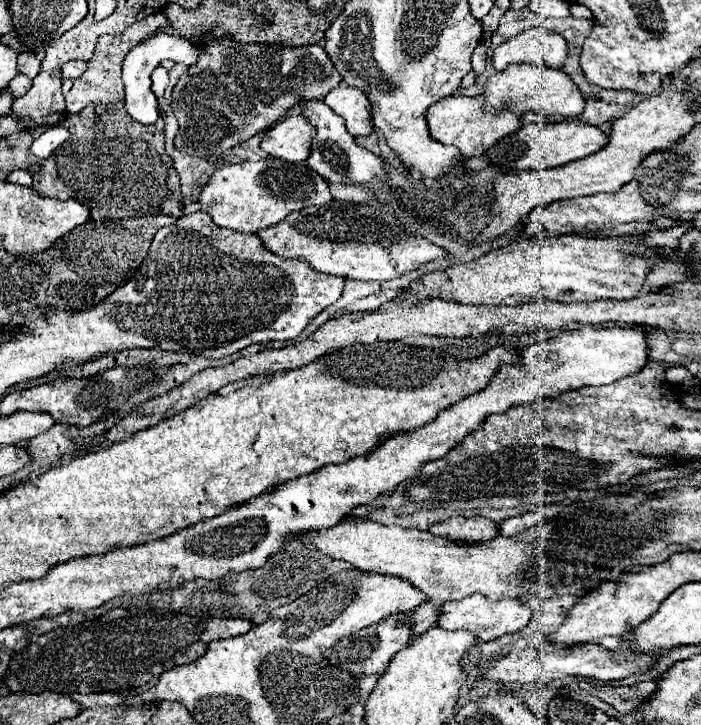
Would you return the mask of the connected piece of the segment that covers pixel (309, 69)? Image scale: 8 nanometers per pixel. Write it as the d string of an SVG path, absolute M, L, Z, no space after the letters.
M208 43L198 63L178 79L172 91L172 111L180 123L174 145L190 155L226 153L284 119L286 111L304 99L324 99L342 81L342 75L336 73L336 67L320 45L278 49L272 45L238 47L230 43Z

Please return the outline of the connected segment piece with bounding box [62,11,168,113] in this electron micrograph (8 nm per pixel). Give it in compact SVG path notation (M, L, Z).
M162 11L144 17L142 21L136 21L132 27L128 27L124 33L120 35L102 35L96 43L94 55L88 61L88 69L72 81L64 81L62 83L62 93L66 99L66 111L68 113L80 113L84 107L94 105L96 113L104 113L110 111L116 103L120 103L124 99L124 83L122 83L122 61L126 57L126 53L140 43L142 39L146 39L148 35L158 33L158 27L166 25L166 15Z

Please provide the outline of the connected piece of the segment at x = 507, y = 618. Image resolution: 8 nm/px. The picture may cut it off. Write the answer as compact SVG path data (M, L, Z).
M470 595L468 599L462 599L462 601L448 601L440 609L442 609L442 617L438 619L440 627L474 631L474 635L480 641L490 641L490 639L496 639L496 637L502 637L502 635L508 635L508 633L522 631L532 617L532 607L520 597L492 601L484 595Z

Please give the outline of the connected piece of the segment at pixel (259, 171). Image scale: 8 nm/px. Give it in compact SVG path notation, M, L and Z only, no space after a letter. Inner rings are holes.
M270 157L260 161L234 163L218 169L210 177L210 183L202 189L198 201L202 205L202 211L206 211L216 225L228 227L238 233L256 233L260 229L276 225L292 211L330 203L332 193L328 183L304 163L288 163L278 157Z

